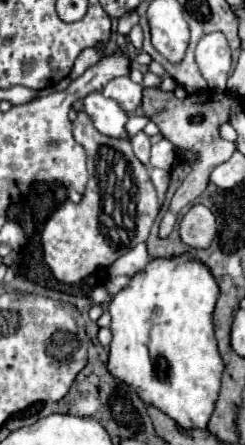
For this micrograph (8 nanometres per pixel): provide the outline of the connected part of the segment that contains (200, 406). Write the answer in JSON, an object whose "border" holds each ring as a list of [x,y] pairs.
{"border":[[[174,255],[174,257],[154,257],[150,259],[150,263],[146,265],[146,269],[138,271],[136,275],[130,277],[130,283],[114,295],[108,311],[112,315],[112,343],[110,343],[110,359],[108,359],[108,371],[128,383],[138,395],[142,401],[158,407],[160,411],[164,411],[166,415],[170,415],[180,427],[184,429],[192,429],[192,427],[200,427],[204,429],[208,425],[208,419],[214,411],[214,403],[216,403],[216,397],[219,396],[220,391],[220,377],[222,377],[222,371],[224,371],[224,363],[222,363],[222,357],[220,357],[218,351],[218,345],[214,343],[214,323],[212,323],[212,313],[214,313],[214,307],[216,307],[216,301],[218,301],[218,283],[214,283],[214,275],[210,275],[210,269],[206,267],[206,263],[202,263],[200,259],[180,259],[180,255]]]}

